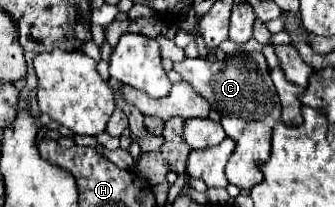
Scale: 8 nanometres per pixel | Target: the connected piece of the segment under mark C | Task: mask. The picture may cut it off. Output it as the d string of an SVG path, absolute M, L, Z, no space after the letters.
M261 52L231 54L225 60L209 58L185 58L173 66L185 82L193 86L199 96L207 96L209 104L221 110L221 124L229 138L235 140L235 152L227 164L227 180L241 190L251 190L263 180L259 164L265 164L271 154L271 130L281 120L281 104L273 84L265 84L269 78L269 66Z

